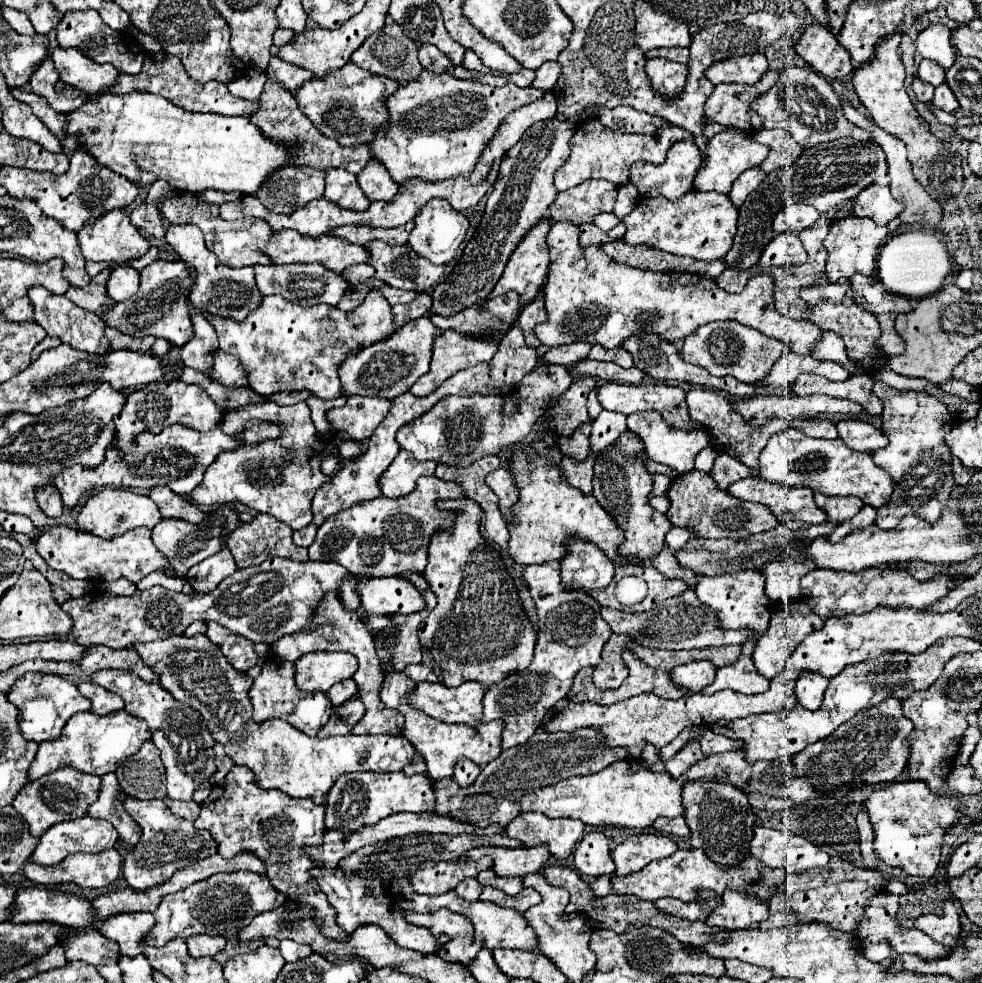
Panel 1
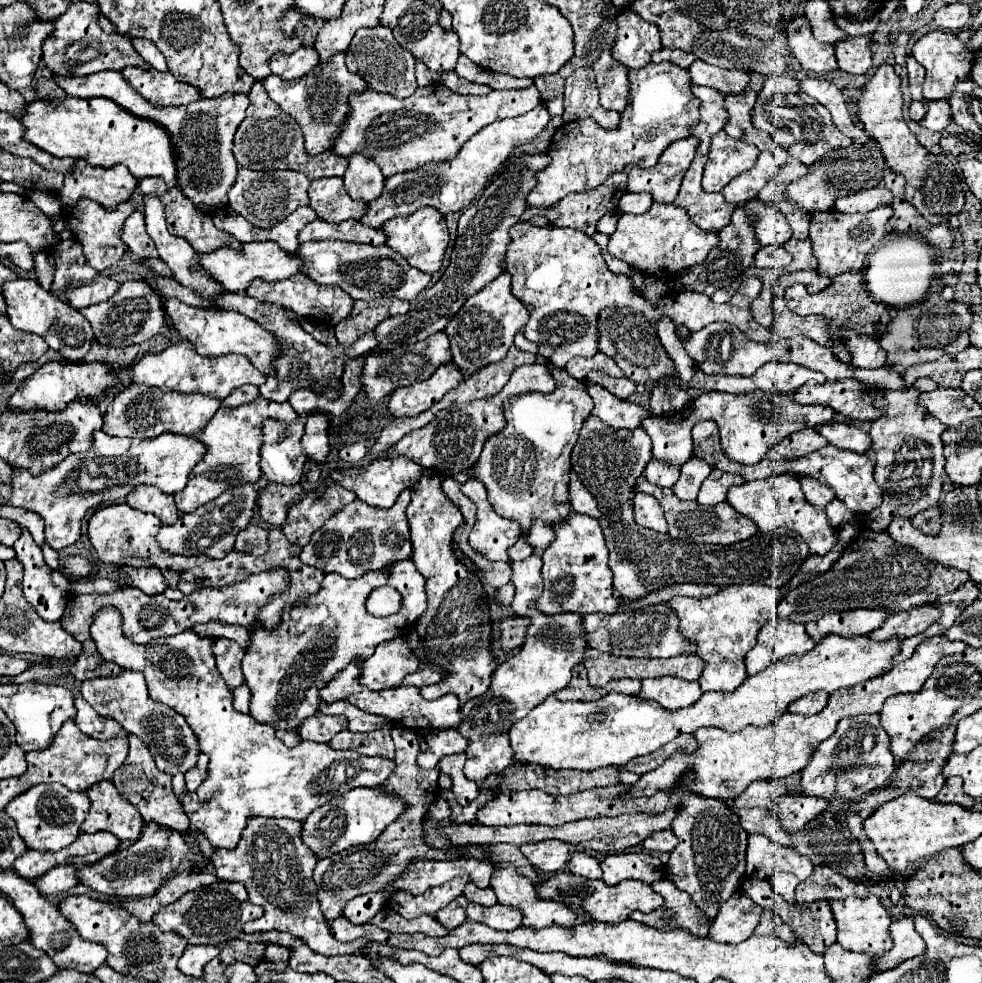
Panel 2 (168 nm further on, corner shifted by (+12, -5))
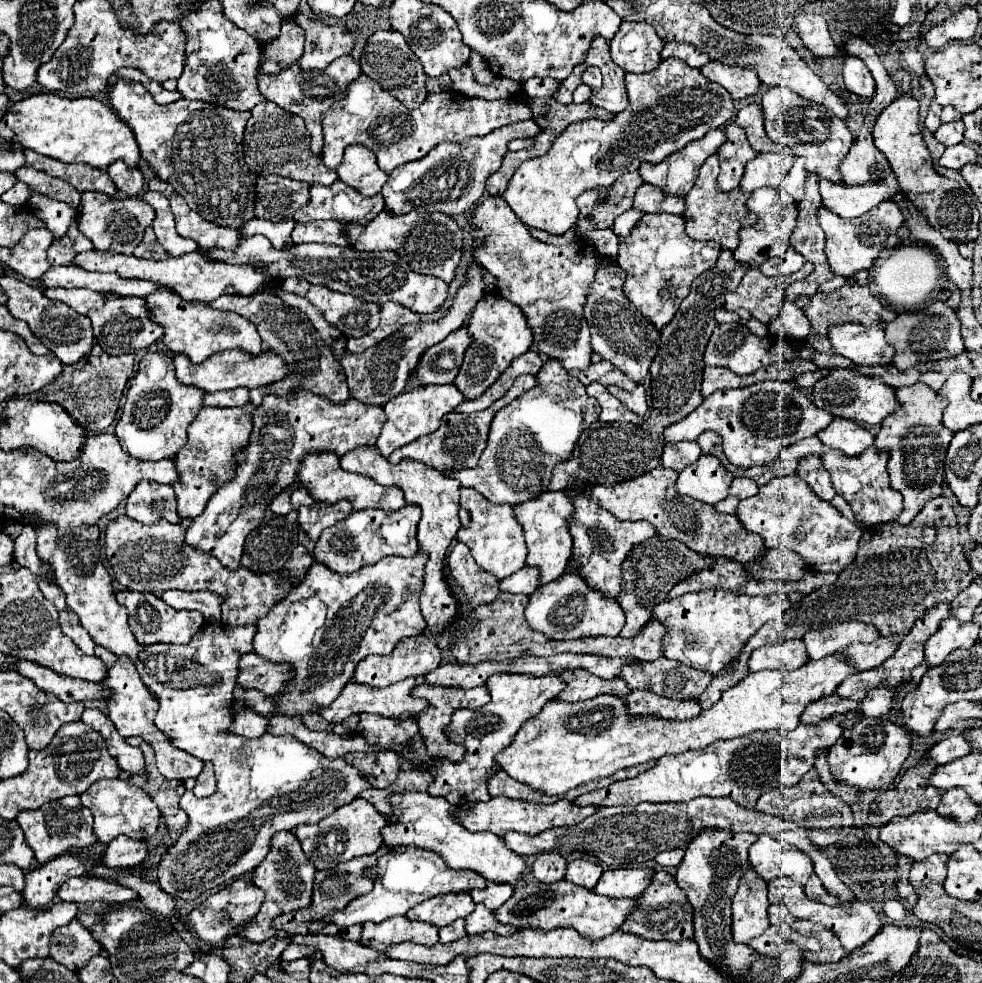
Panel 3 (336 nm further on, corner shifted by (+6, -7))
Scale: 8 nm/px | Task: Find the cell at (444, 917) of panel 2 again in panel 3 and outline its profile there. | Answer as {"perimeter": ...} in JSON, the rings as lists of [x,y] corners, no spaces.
{"perimeter":[[[464,919],[454,921],[454,923],[450,923],[448,927],[442,927],[442,929],[440,929],[440,943],[452,943],[452,941],[460,939],[462,935],[466,935]]]}

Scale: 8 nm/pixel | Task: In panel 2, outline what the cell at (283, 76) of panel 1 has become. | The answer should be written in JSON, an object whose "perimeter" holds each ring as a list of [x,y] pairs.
{"perimeter":[[[300,47],[292,55],[274,55],[270,61],[270,71],[286,81],[292,81],[308,75],[308,71],[316,65],[318,53],[314,51],[314,47]]]}

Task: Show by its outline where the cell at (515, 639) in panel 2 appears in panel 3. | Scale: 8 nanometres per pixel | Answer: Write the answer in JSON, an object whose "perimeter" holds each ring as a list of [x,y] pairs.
{"perimeter":[[[498,593],[492,603],[480,605],[474,611],[472,627],[462,633],[462,637],[452,645],[452,657],[458,665],[476,665],[480,661],[504,661],[526,655],[526,649],[534,643],[546,643],[548,637],[530,629],[526,625],[524,609],[528,605],[528,595]]]}

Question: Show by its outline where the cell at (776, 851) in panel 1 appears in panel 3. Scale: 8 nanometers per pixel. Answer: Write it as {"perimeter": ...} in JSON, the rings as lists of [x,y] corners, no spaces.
{"perimeter":[[[762,833],[758,841],[750,847],[748,859],[766,883],[784,875],[798,885],[806,885],[806,881],[814,873],[812,859],[806,853],[770,837],[768,833]]]}

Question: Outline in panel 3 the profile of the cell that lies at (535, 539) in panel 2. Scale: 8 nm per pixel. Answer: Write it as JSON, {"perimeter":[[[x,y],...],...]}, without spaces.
{"perimeter":[[[564,491],[542,493],[534,501],[524,501],[522,505],[514,507],[514,517],[522,525],[526,547],[528,547],[526,567],[540,569],[540,583],[538,585],[546,585],[550,581],[556,581],[568,565],[566,561],[572,555],[572,537],[568,531],[568,519],[572,513],[574,513],[574,507]]]}

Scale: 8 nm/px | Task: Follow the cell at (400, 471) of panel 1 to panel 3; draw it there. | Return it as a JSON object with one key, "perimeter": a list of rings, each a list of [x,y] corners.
{"perimeter":[[[308,453],[302,459],[302,465],[298,467],[298,481],[294,481],[294,485],[290,485],[290,489],[284,489],[282,493],[278,493],[278,497],[274,497],[274,501],[270,501],[270,511],[276,513],[276,515],[290,513],[294,509],[292,503],[290,503],[290,495],[296,489],[306,489],[312,495],[314,501],[324,501],[324,503],[336,503],[336,501],[348,499],[352,503],[354,511],[360,511],[360,509],[398,511],[398,509],[402,509],[406,505],[404,493],[398,487],[382,487],[374,479],[370,479],[366,475],[344,471],[340,467],[340,463],[338,463],[336,453]]]}

